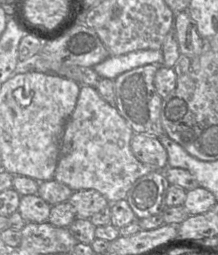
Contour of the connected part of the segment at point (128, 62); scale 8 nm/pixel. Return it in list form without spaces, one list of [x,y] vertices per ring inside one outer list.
[[[138,50],[120,56],[109,56],[93,67],[101,78],[115,80],[119,75],[147,64],[164,65],[162,50]]]

